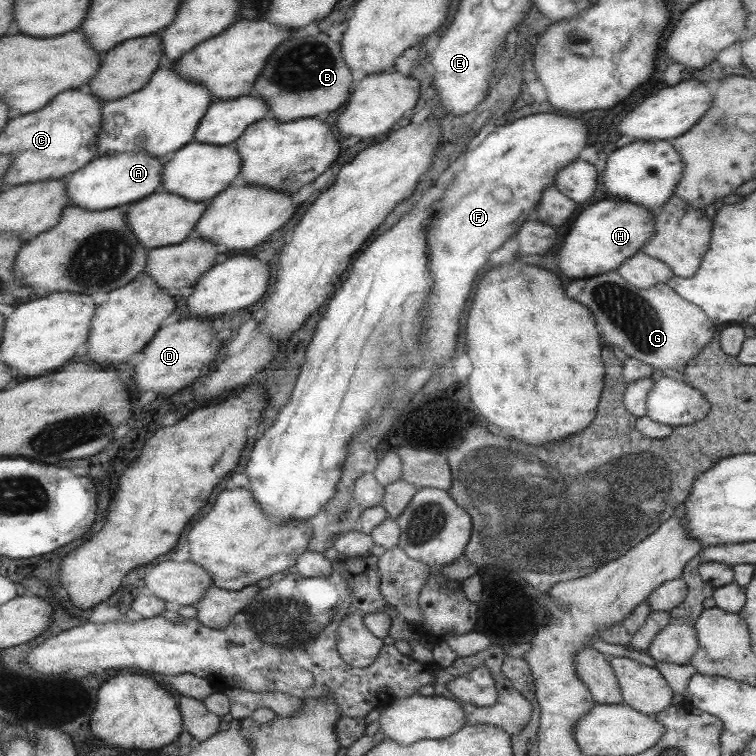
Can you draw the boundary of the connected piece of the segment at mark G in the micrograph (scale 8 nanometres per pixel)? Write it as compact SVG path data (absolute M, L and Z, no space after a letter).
M616 271L585 280L582 294L574 300L586 302L592 310L602 326L602 341L612 347L618 346L628 357L637 358L653 369L681 372L713 339L716 324L699 306L684 300L667 283L658 283L648 289L635 288Z

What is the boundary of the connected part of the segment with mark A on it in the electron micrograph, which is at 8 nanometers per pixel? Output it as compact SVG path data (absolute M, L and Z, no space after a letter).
M128 152L112 156L95 156L84 168L67 175L67 193L70 205L88 210L124 208L140 202L150 194L162 190L164 164L150 153Z

